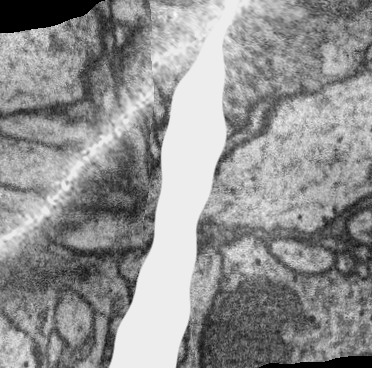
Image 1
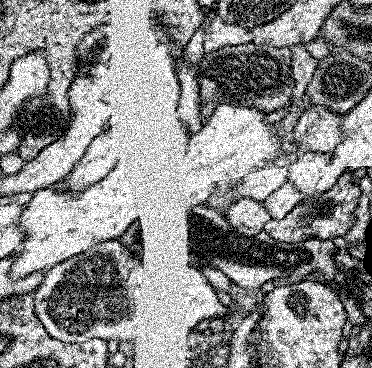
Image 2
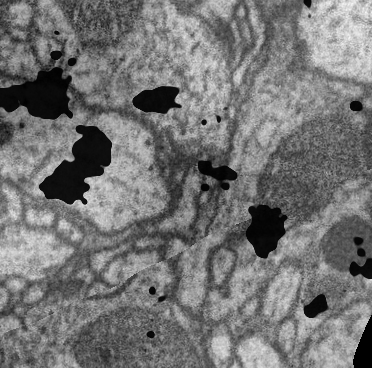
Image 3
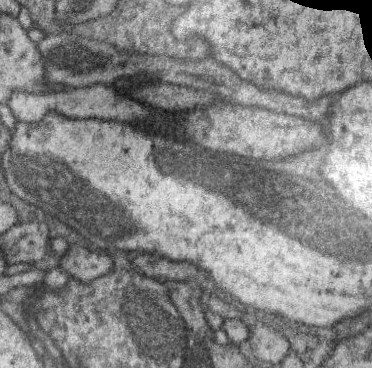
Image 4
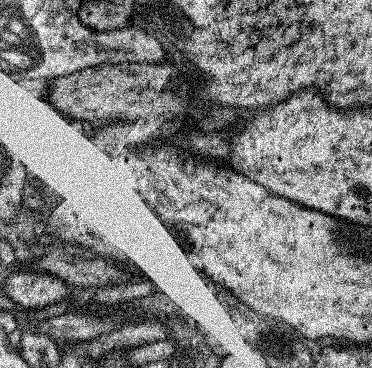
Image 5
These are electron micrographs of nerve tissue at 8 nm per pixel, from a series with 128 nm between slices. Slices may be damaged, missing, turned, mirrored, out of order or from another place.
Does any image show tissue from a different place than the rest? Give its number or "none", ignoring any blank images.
2

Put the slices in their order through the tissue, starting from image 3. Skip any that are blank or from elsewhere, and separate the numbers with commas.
3, 1, 4, 5

